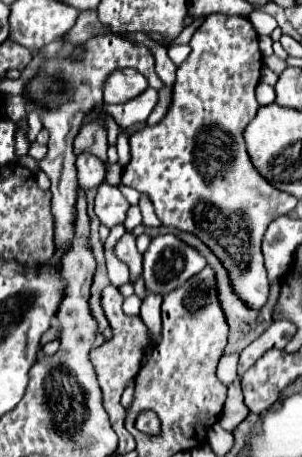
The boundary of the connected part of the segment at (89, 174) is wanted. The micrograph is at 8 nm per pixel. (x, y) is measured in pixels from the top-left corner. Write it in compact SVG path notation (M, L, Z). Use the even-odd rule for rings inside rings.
M85 153L77 159L77 177L81 189L97 189L105 179L105 167L97 157Z

